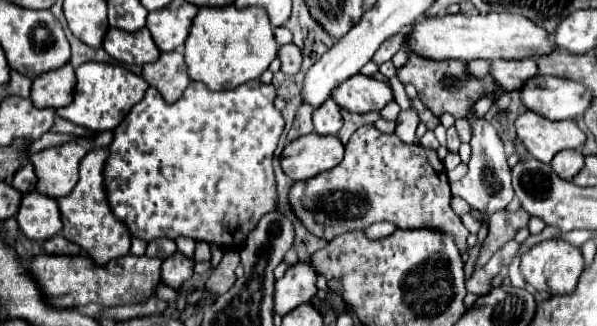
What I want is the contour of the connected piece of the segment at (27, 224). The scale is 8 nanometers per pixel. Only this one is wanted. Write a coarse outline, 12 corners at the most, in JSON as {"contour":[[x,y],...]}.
{"contour":[[38,190],[22,198],[16,220],[44,242],[62,230],[58,202]]}

